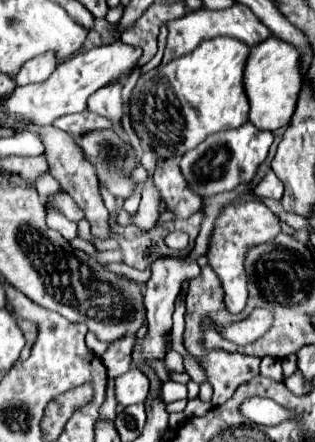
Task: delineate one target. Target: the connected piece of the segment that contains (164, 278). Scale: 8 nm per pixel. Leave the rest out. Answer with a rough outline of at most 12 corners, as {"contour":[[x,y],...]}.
{"contour":[[163,256],[145,284],[147,334],[137,338],[131,368],[151,368],[167,354],[173,302],[197,260]]}

